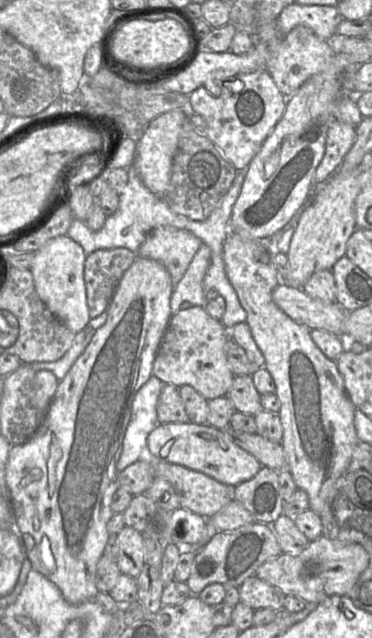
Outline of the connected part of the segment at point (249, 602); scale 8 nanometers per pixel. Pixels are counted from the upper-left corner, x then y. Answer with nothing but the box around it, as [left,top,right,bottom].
[239,576,285,611]

